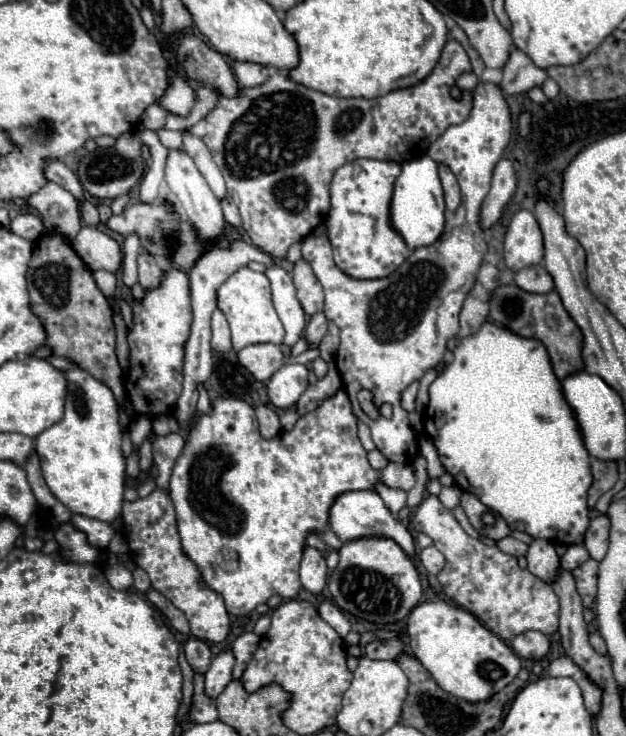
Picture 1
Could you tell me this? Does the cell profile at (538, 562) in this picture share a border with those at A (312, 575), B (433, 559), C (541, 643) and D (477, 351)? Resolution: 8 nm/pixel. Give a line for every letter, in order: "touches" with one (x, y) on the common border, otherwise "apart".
A: apart
B: apart
C: apart
D: touches (545, 539)

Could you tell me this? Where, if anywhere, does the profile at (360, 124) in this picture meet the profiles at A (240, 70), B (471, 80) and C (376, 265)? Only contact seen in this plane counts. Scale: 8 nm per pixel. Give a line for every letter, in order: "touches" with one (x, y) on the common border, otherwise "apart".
A: touches (255, 86)
B: touches (461, 74)
C: touches (345, 163)

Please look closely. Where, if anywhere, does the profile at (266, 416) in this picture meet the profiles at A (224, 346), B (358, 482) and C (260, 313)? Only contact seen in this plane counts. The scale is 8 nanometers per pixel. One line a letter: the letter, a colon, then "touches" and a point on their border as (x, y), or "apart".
A: apart
B: touches (258, 427)
C: apart

